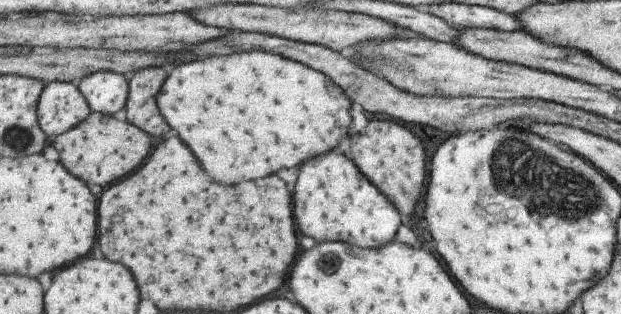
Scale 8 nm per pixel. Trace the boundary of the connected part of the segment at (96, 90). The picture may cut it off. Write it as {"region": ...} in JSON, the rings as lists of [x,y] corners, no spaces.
{"region":[[[98,71],[83,78],[79,89],[83,91],[93,111],[112,115],[127,108],[130,82],[124,75]]]}

